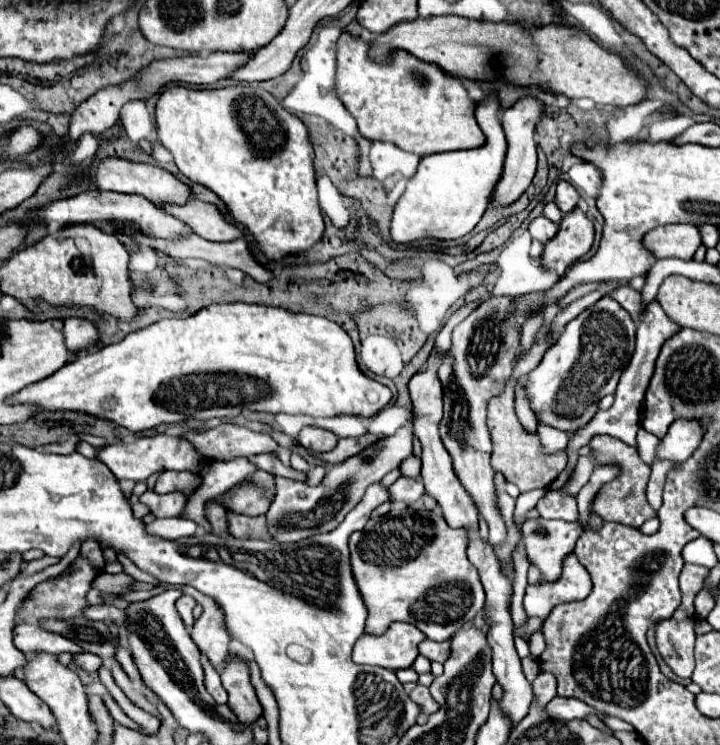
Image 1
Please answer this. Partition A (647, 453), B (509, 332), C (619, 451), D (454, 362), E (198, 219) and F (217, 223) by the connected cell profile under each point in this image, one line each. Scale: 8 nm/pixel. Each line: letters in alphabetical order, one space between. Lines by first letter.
A
B D
C
E F

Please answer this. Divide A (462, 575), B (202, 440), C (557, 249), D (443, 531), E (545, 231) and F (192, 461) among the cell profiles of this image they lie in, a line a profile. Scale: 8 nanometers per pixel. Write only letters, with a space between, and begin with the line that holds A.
A D
B
C
E
F

